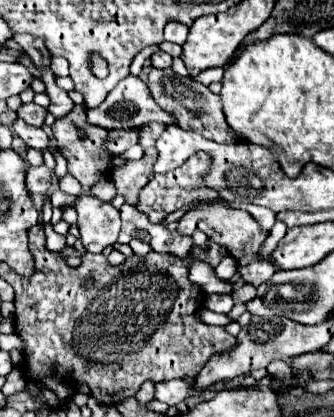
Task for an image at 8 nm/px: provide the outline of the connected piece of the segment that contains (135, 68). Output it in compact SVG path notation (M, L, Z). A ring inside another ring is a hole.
M152 45L146 47L144 50L138 53L134 58L132 64L130 65L130 74L134 76L138 76L143 68L144 61L147 58L150 58L150 56L158 49L159 49L158 45Z

